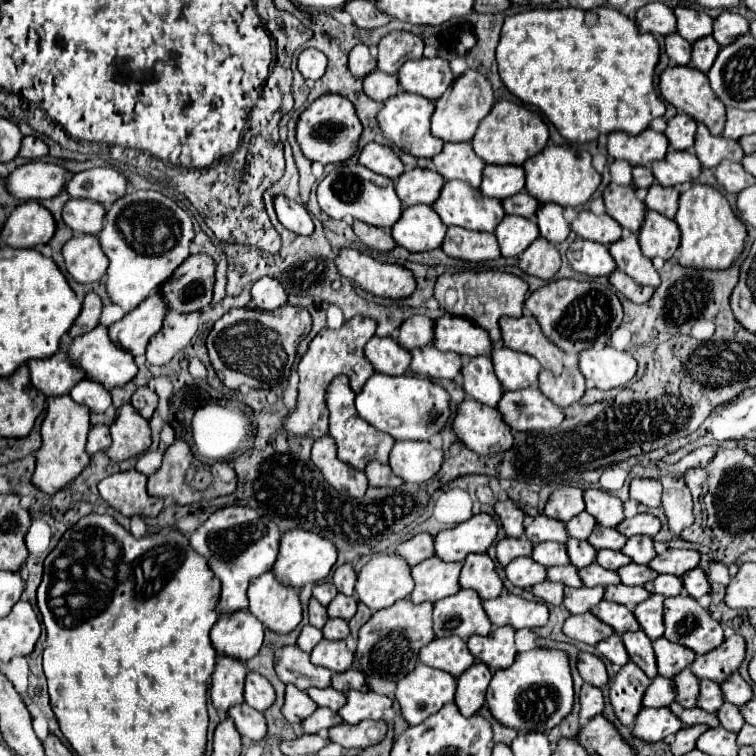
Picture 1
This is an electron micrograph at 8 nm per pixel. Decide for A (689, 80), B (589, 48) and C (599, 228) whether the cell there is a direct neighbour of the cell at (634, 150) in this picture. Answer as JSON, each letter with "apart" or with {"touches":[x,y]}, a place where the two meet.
{"A":"apart","B":{"touches":[627,132]},"C":"apart"}

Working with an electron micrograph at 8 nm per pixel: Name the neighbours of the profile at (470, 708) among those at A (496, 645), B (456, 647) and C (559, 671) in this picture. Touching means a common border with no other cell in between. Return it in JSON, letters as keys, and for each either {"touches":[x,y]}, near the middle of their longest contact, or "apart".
{"A":{"touches":[485,665]},"B":{"touches":[466,669]},"C":{"touches":[487,686]}}

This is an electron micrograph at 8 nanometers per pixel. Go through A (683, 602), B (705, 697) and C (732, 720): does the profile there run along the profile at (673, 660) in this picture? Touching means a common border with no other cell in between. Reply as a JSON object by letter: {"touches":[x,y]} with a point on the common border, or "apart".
{"A":{"touches":[680,644]},"B":"apart","C":"apart"}

